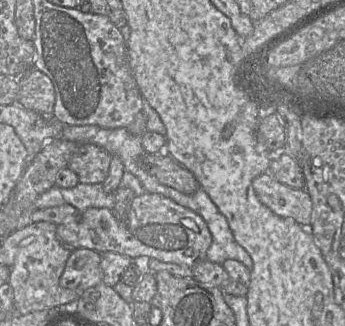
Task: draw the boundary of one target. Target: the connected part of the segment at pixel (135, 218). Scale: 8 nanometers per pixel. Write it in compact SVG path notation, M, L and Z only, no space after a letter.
M158 193L135 196L126 221L119 220L108 208L91 207L79 212L56 229L59 241L70 249L87 248L100 254L111 251L132 259L147 256L192 268L207 259L212 243L209 228L199 214Z

